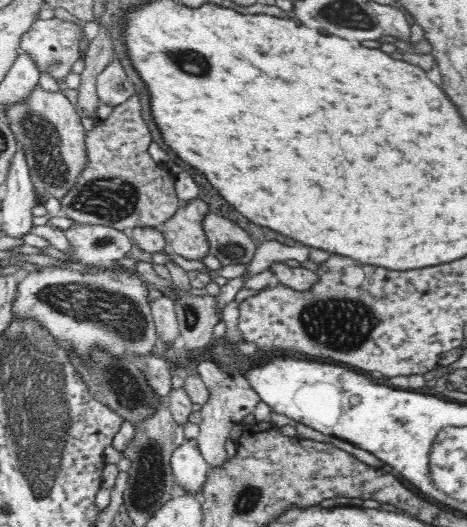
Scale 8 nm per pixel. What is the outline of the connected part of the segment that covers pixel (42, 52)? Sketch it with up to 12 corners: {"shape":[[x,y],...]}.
{"shape":[[37,19],[20,51],[66,77],[79,59],[80,20]]}

